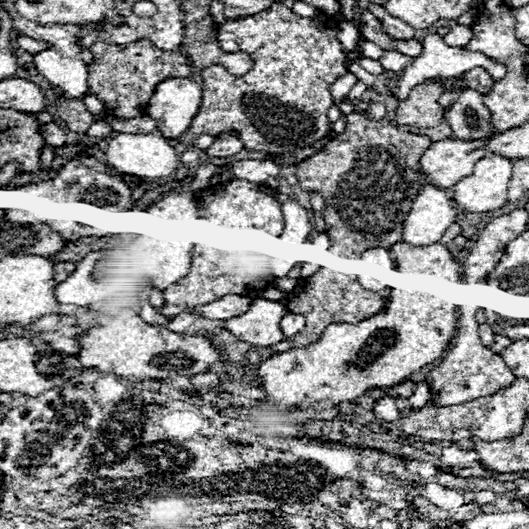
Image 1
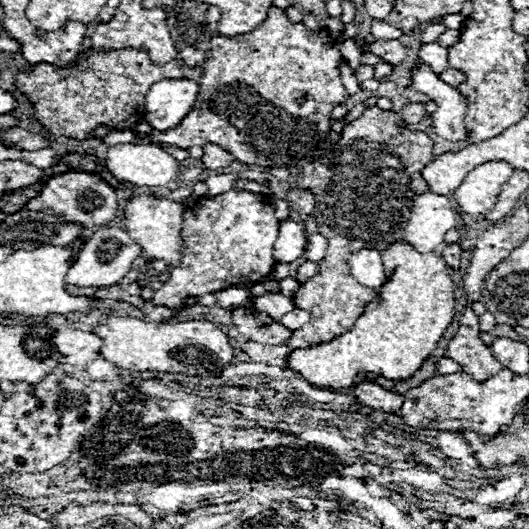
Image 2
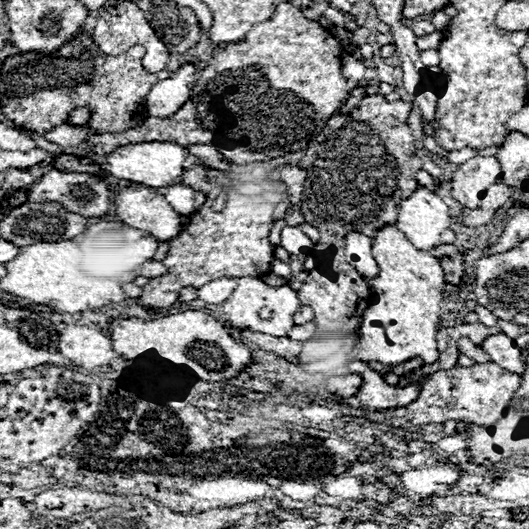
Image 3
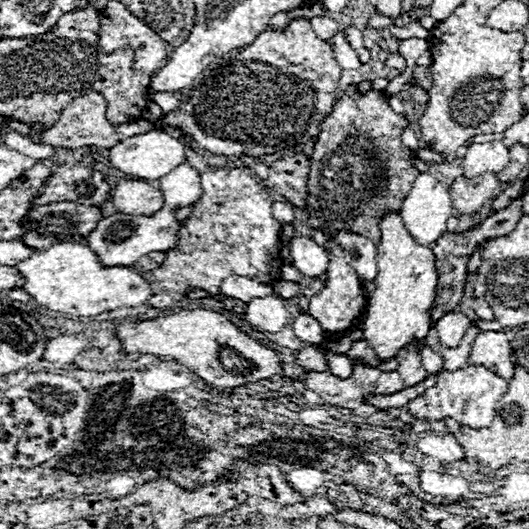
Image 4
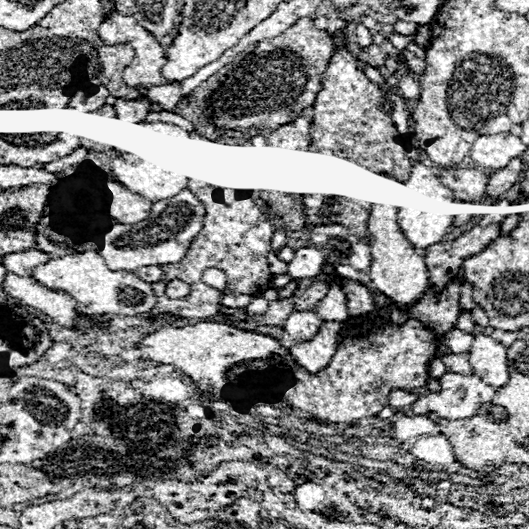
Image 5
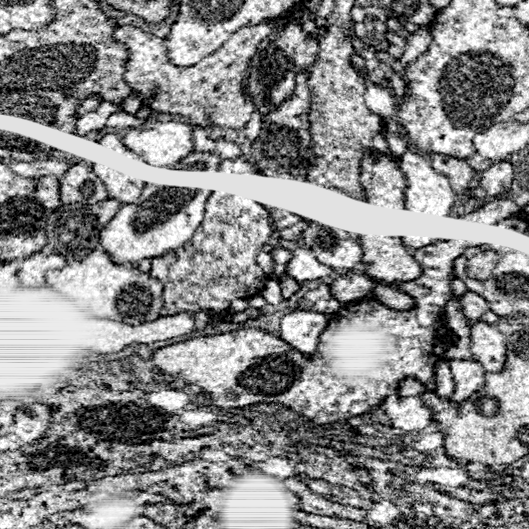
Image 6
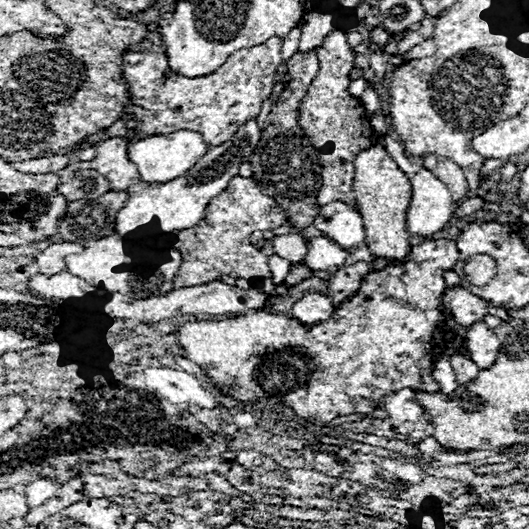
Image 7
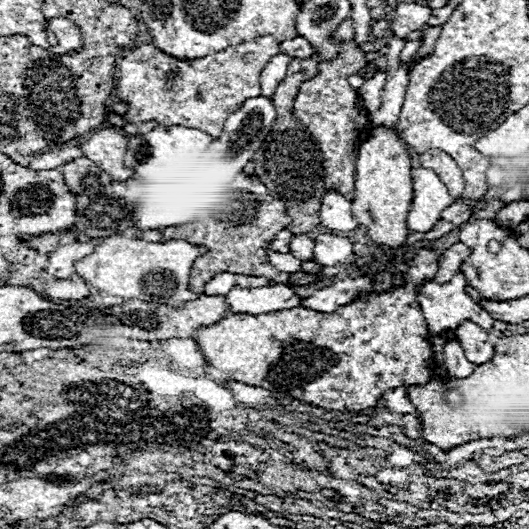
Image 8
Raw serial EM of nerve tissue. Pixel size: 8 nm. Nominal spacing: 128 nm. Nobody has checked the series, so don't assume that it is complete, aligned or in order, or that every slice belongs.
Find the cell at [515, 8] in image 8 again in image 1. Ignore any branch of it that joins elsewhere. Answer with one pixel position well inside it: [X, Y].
[512, 102]

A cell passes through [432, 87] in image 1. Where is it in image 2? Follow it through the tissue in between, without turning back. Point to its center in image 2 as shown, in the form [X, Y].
[413, 114]

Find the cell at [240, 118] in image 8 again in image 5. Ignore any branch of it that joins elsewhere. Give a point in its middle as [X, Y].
[162, 241]

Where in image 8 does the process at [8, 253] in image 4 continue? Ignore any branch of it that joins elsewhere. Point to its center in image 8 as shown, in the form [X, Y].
[61, 264]

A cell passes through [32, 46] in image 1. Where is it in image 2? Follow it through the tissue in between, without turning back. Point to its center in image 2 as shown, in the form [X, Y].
[6, 44]

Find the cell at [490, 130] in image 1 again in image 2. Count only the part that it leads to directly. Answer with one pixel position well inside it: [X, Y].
[449, 122]

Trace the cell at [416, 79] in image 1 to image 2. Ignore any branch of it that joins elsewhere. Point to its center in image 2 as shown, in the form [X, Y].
[438, 58]

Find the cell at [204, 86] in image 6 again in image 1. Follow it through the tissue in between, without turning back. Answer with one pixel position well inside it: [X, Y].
[165, 29]

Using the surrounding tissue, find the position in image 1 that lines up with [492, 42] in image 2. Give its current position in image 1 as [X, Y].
[493, 39]

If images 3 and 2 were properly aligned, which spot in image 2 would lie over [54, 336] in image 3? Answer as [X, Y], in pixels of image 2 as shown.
[47, 340]

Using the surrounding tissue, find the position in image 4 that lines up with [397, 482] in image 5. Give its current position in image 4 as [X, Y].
[399, 472]

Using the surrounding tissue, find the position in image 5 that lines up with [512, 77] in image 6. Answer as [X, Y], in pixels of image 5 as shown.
[511, 77]

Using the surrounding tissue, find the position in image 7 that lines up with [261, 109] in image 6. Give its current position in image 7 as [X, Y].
[261, 127]

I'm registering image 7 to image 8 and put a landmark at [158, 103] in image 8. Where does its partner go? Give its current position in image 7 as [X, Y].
[163, 107]

